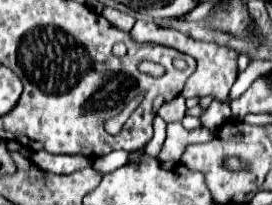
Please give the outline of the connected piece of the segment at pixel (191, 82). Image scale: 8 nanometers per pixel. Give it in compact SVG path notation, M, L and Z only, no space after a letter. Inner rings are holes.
M136 21L134 29L130 31L130 35L134 37L134 41L138 43L146 43L146 41L152 41L152 43L162 43L162 45L168 45L168 47L174 47L186 55L192 55L196 61L198 61L198 67L196 67L196 73L192 73L182 89L182 95L186 99L190 97L206 97L210 95L214 101L222 101L222 103L228 103L230 97L230 87L234 85L236 77L238 77L238 65L236 65L236 59L238 59L238 53L230 47L222 47L222 45L216 45L216 43L204 43L204 41L196 41L192 37L186 37L182 35L178 29L168 29L168 27L160 27L158 23L154 21Z

